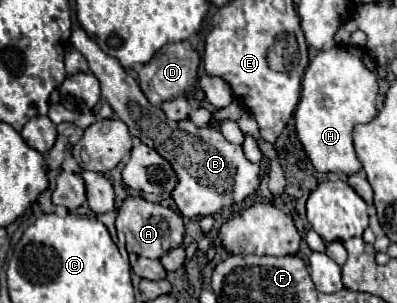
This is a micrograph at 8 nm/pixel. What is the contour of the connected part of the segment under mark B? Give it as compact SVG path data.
M82 28L72 30L70 42L86 56L90 72L94 72L94 76L100 80L102 98L112 106L114 114L128 126L130 134L140 138L152 150L156 150L174 168L178 182L172 190L172 198L182 216L212 216L222 208L242 204L250 194L256 194L260 190L260 166L246 160L242 148L238 144L228 142L216 124L210 122L206 126L196 126L190 118L180 122L168 120L158 106L152 106L146 100L138 82L118 64L118 60L106 56L98 48L98 44L94 44L94 40L90 40L86 32L82 32Z

